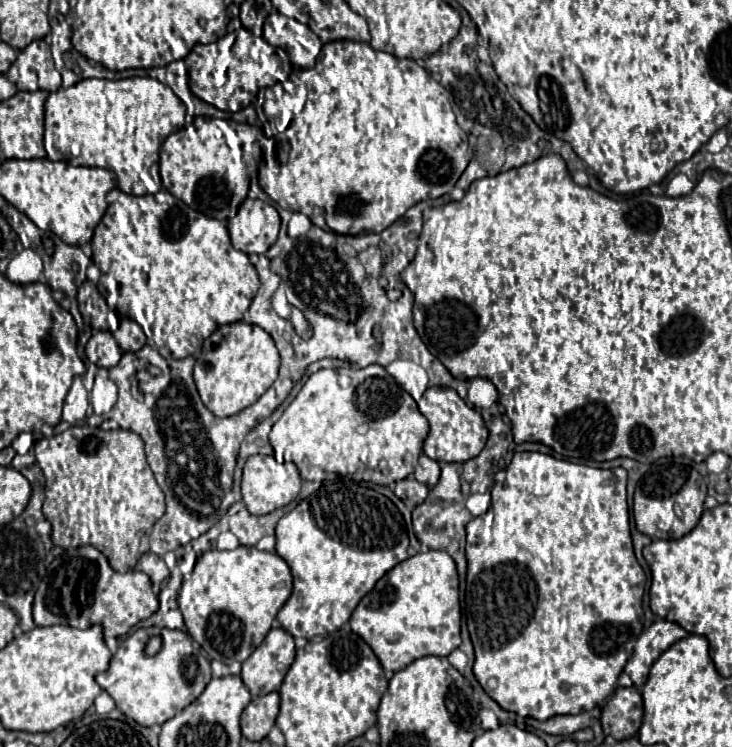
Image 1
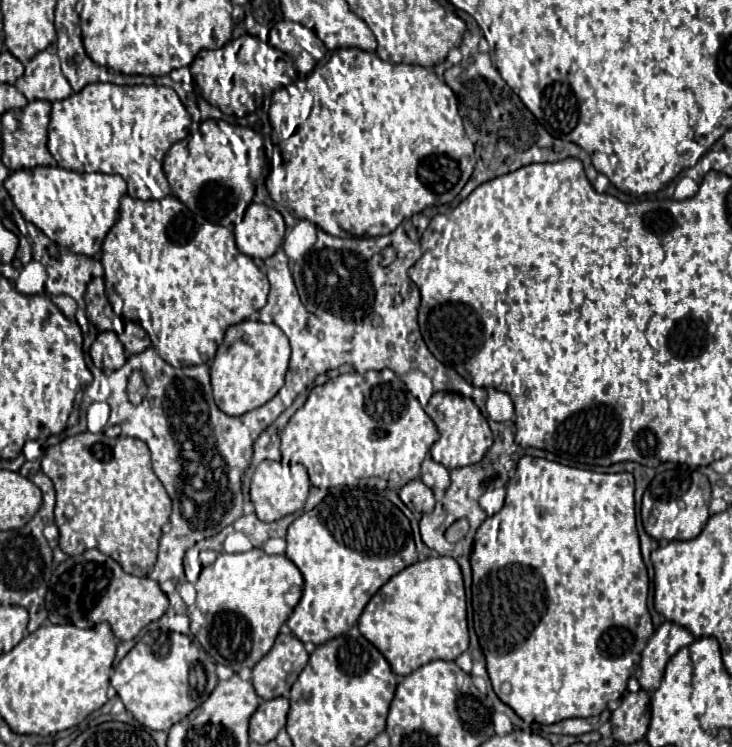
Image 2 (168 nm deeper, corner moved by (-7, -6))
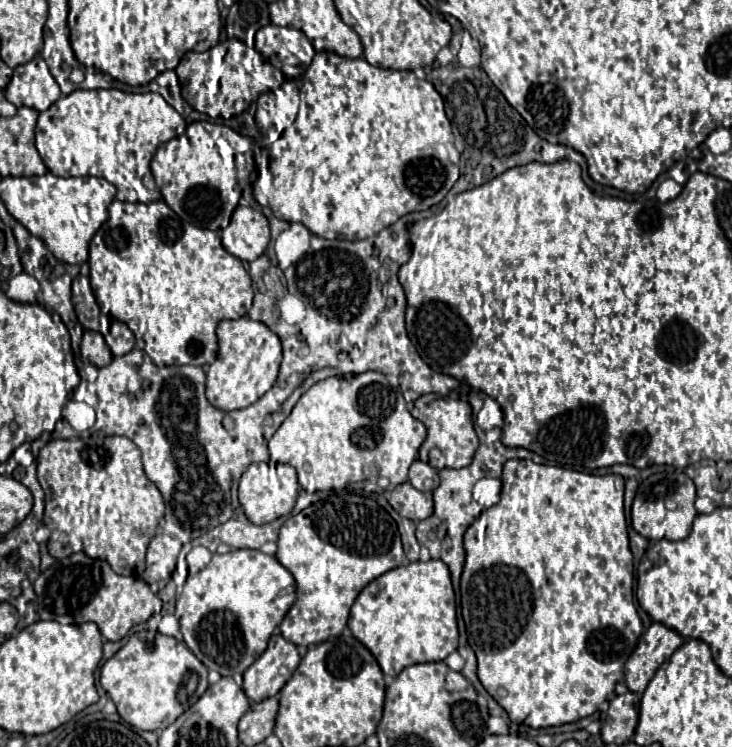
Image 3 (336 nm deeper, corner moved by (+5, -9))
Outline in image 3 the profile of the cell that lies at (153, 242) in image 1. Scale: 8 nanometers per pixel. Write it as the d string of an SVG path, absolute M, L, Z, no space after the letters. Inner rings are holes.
M162 199L154 201L154 203L148 203L148 205L112 201L110 207L108 207L108 221L104 223L104 227L90 241L88 265L90 267L90 285L92 285L92 291L94 291L94 297L101 312L104 315L115 318L114 320L126 323L132 329L132 333L136 335L134 348L138 347L158 367L168 367L168 365L206 365L206 363L212 363L216 359L216 351L218 351L218 343L216 343L216 327L218 327L218 323L224 321L224 319L240 319L252 307L252 297L254 297L252 279L248 275L248 271L242 267L242 261L236 259L234 255L230 255L222 247L219 233L210 229L200 229L200 227L196 227L192 223L182 221Z

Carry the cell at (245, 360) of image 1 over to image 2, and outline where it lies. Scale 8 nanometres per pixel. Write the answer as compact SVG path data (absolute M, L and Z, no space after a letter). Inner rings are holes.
M244 320L240 324L230 326L210 366L214 400L218 408L230 416L240 416L266 404L284 386L288 360L290 344L286 334L276 324Z

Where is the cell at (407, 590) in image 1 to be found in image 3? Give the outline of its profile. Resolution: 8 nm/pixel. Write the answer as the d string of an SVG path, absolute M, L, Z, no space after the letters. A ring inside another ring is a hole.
M414 561L396 567L366 585L350 609L348 629L376 657L380 669L396 677L404 667L442 661L458 647L456 601L444 561Z

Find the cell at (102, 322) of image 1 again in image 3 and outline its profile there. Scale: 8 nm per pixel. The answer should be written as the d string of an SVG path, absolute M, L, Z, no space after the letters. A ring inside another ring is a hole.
M79 275L73 280L72 302L77 320L82 327L85 330L100 332L104 336L111 320L101 312L88 276Z

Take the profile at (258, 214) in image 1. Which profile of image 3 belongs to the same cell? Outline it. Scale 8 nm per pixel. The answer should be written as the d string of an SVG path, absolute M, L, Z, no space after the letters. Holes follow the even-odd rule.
M236 207L230 219L230 225L222 229L220 237L222 237L224 249L230 255L250 263L258 259L270 243L268 219L258 209Z

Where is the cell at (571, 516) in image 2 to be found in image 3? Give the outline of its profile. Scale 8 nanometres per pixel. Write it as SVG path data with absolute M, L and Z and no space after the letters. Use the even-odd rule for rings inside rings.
M510 459L504 463L500 481L500 501L483 511L472 523L472 527L468 527L468 531L464 533L465 563L460 581L460 605L466 623L468 643L478 657L478 679L514 723L524 723L534 729L572 723L592 715L598 705L614 693L616 683L624 675L624 663L644 630L634 607L634 566L624 517L624 478L620 475L598 477L562 467L536 465L534 461Z

